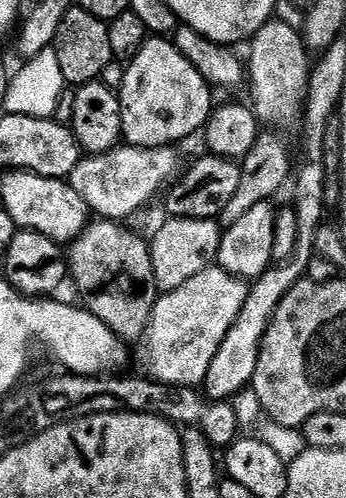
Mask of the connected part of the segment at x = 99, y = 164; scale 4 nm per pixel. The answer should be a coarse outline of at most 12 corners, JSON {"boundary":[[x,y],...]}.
{"boundary":[[170,147],[83,158],[71,187],[126,221],[175,172]]}

